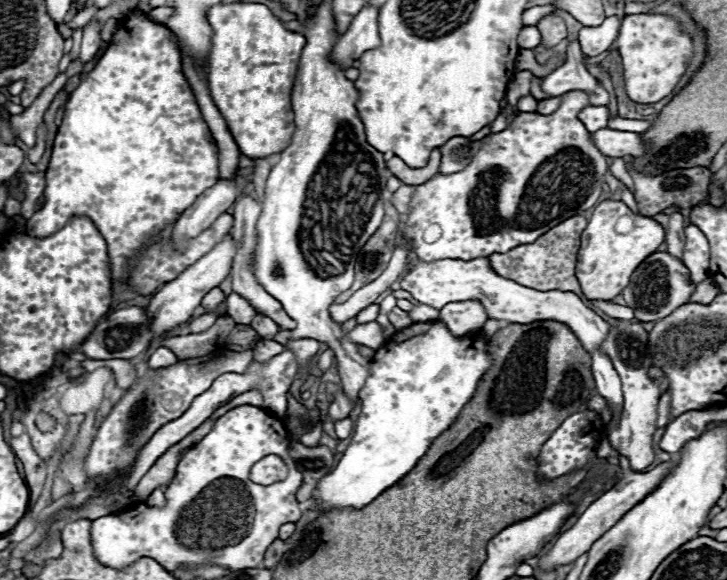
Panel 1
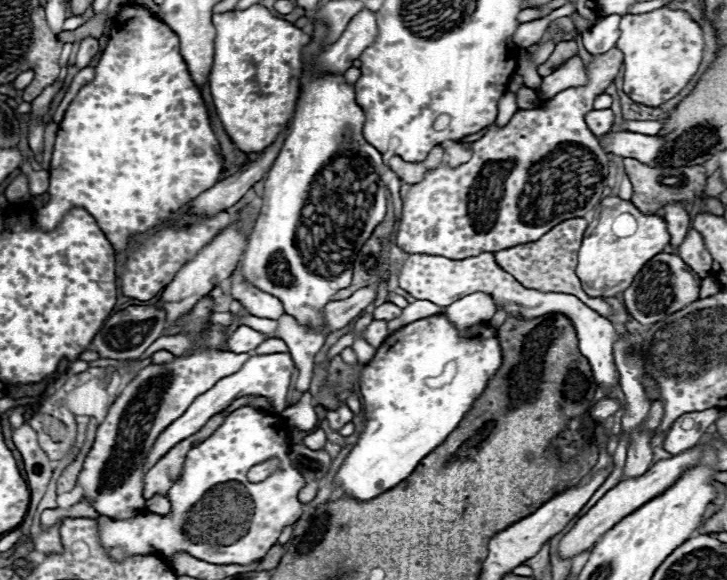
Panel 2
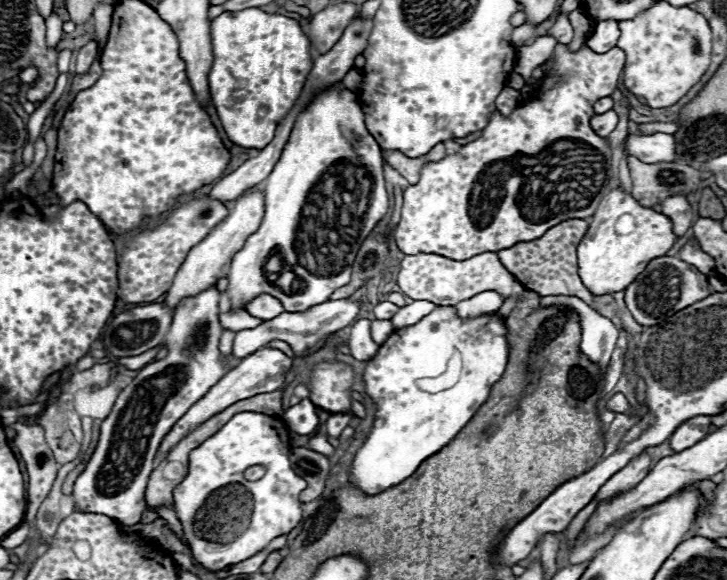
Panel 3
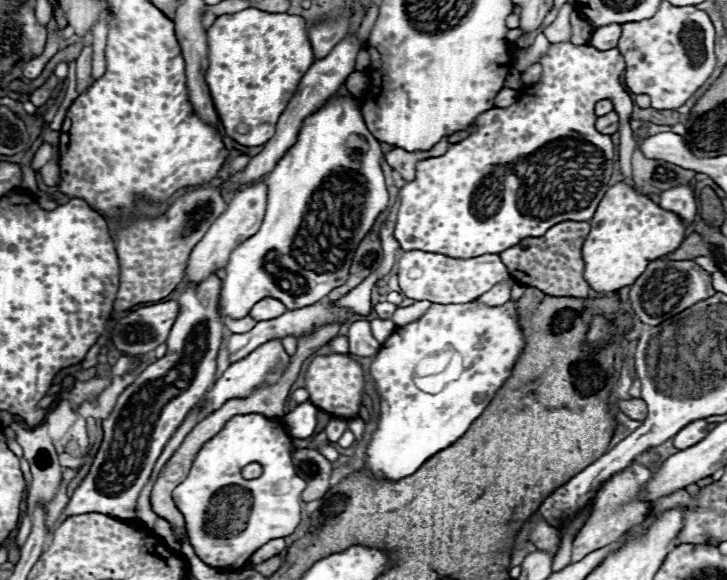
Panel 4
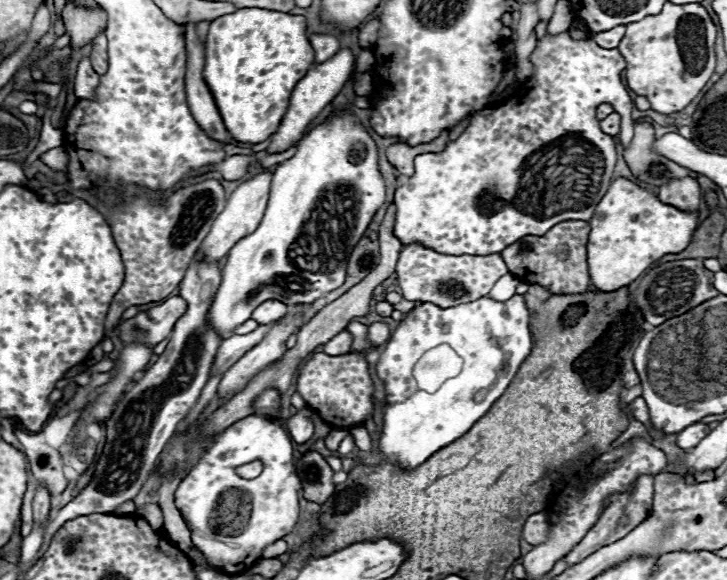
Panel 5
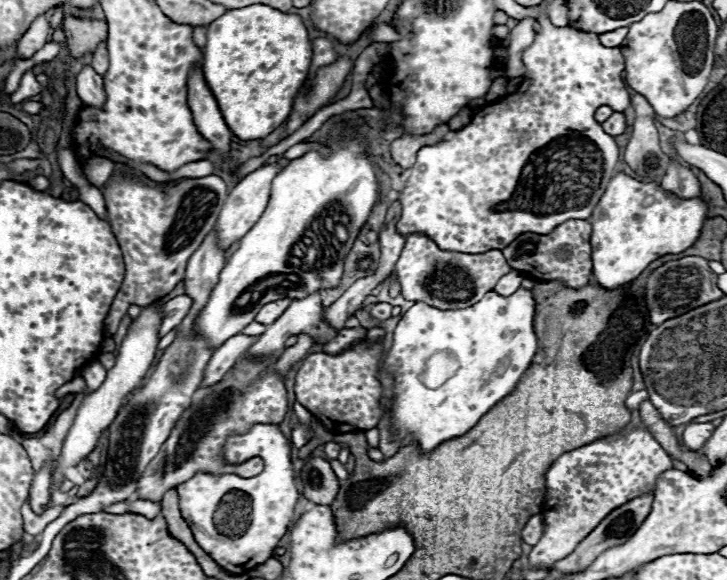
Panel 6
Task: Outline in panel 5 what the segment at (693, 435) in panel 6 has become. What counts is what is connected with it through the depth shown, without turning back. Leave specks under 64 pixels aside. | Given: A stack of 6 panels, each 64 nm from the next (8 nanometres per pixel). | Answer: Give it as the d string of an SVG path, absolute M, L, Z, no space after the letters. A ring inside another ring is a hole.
M694 422L694 424L686 426L682 432L678 432L676 444L678 444L680 448L684 448L684 450L690 450L690 448L696 446L708 432L710 432L708 424L704 424L704 422Z

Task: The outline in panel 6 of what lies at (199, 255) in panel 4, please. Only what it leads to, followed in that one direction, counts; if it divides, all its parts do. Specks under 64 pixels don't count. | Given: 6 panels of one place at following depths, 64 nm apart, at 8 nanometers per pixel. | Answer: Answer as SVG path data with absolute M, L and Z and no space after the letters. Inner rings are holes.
M278 162L276 164L268 164L268 166L260 166L258 170L250 172L248 176L244 176L234 186L234 190L228 194L226 204L224 204L224 208L222 208L220 216L218 216L216 226L214 226L218 248L228 250L236 240L240 240L260 220L260 214L264 212L264 208L268 204L268 198L270 198L270 184L272 184L274 176L278 174L278 170L280 170L280 164Z

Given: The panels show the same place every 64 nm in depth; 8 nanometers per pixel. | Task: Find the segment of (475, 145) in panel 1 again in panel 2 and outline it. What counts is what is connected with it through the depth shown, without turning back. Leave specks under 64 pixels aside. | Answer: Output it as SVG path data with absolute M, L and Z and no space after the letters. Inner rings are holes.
M458 140L452 142L452 146L446 148L446 154L444 154L446 164L452 166L452 168L456 168L456 166L468 162L468 158L472 156L472 150L468 150L468 146L470 146L468 142L458 142Z

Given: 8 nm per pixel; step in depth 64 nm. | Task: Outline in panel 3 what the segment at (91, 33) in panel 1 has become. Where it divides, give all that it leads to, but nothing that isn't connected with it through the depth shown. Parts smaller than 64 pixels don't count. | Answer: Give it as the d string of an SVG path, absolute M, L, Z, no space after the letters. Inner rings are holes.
M90 40L86 46L82 46L78 52L78 58L76 58L76 72L84 74L90 68L90 64L94 62L96 54L98 54L98 44L94 40Z

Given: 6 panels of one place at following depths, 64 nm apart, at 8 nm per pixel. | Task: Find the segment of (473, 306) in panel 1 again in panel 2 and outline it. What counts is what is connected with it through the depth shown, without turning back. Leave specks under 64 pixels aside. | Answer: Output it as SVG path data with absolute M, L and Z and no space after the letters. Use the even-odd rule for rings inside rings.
M476 292L462 300L452 302L444 308L446 318L458 328L464 330L468 326L476 326L476 322L488 322L496 312L494 300L488 294Z

